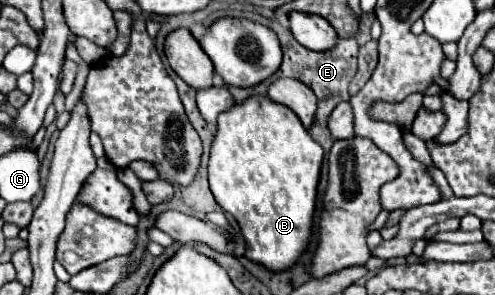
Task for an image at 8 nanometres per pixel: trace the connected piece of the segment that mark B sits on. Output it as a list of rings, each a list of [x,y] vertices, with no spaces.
[[[252,96],[244,104],[236,104],[228,112],[218,116],[218,132],[212,142],[208,160],[208,180],[216,202],[224,212],[230,212],[240,226],[246,242],[246,258],[262,264],[270,272],[292,268],[300,256],[308,250],[312,240],[312,224],[318,196],[320,168],[324,150],[312,140],[298,116],[270,98]]]

